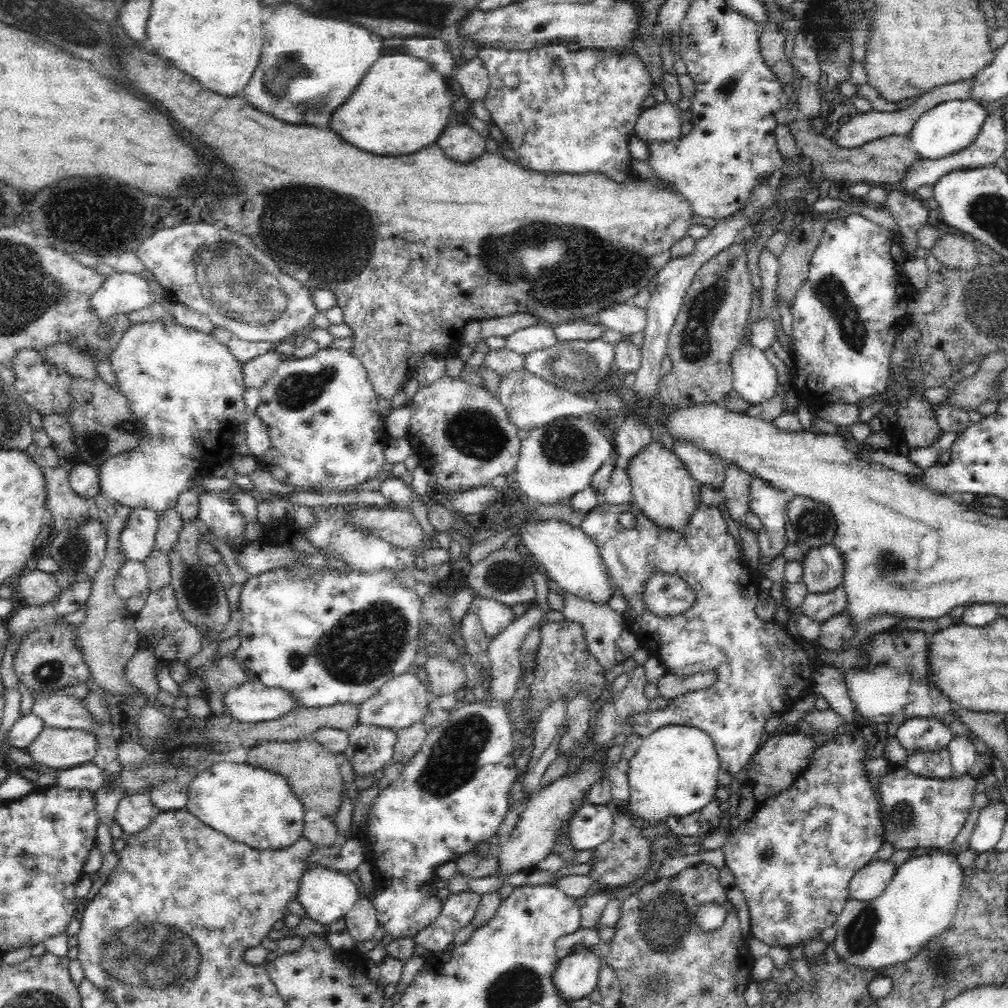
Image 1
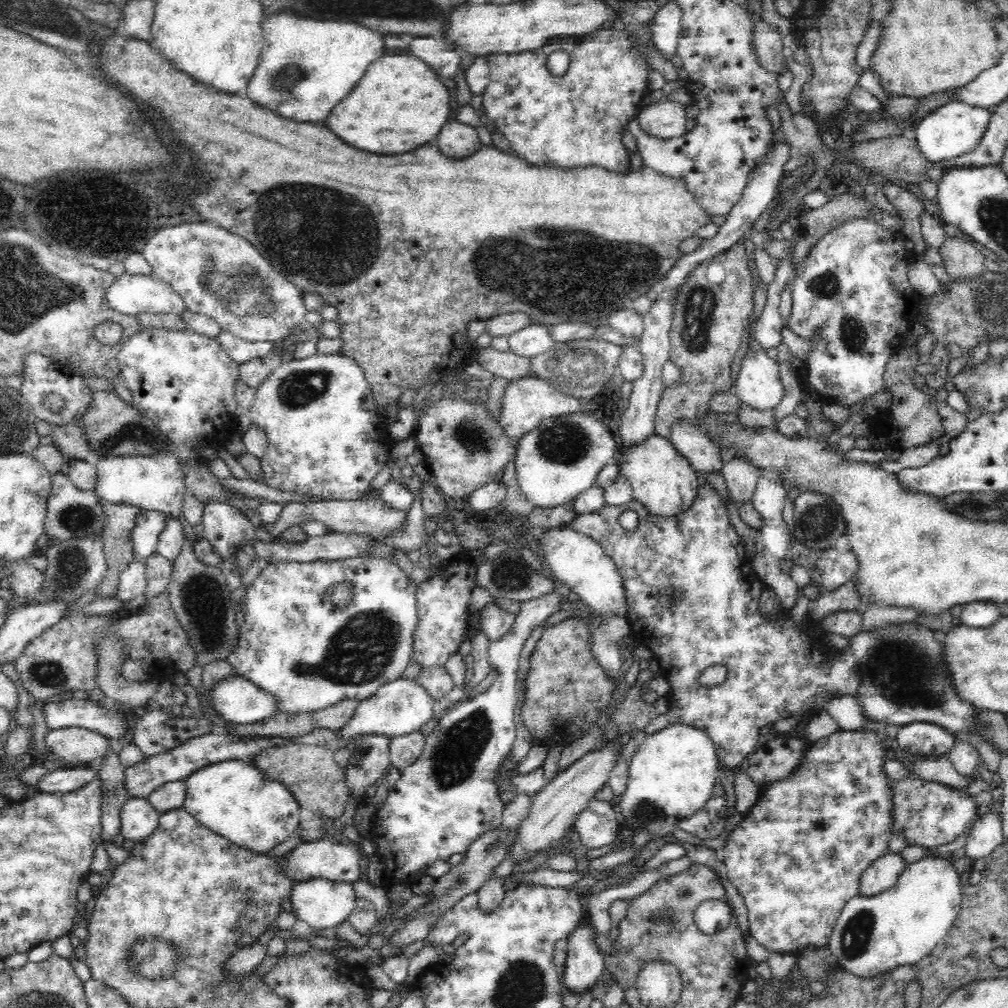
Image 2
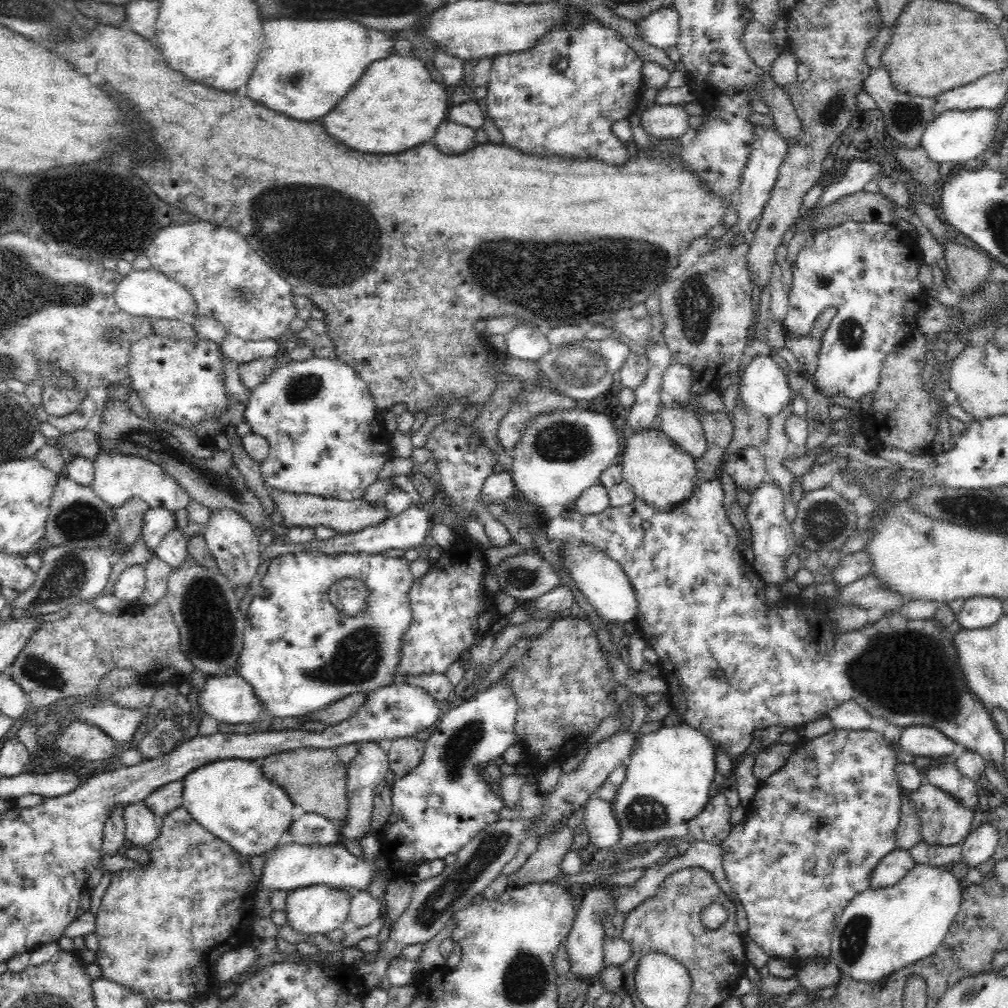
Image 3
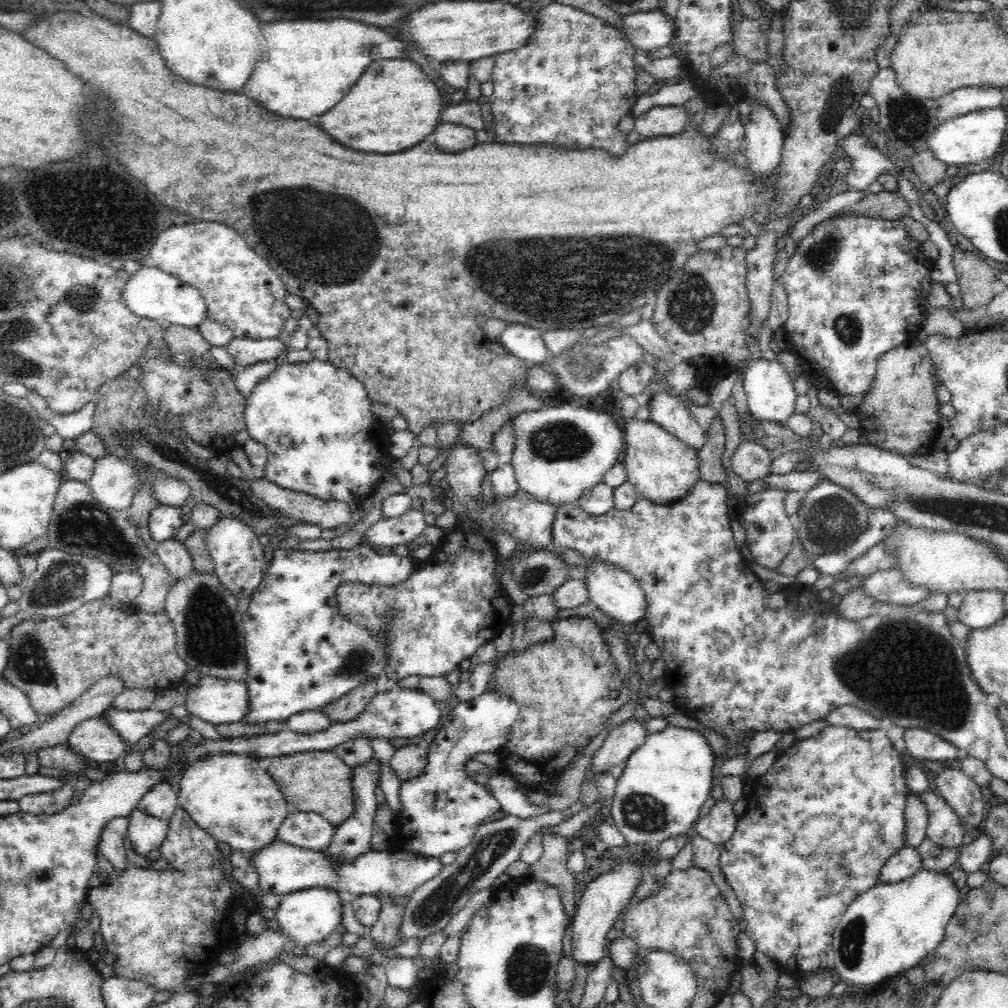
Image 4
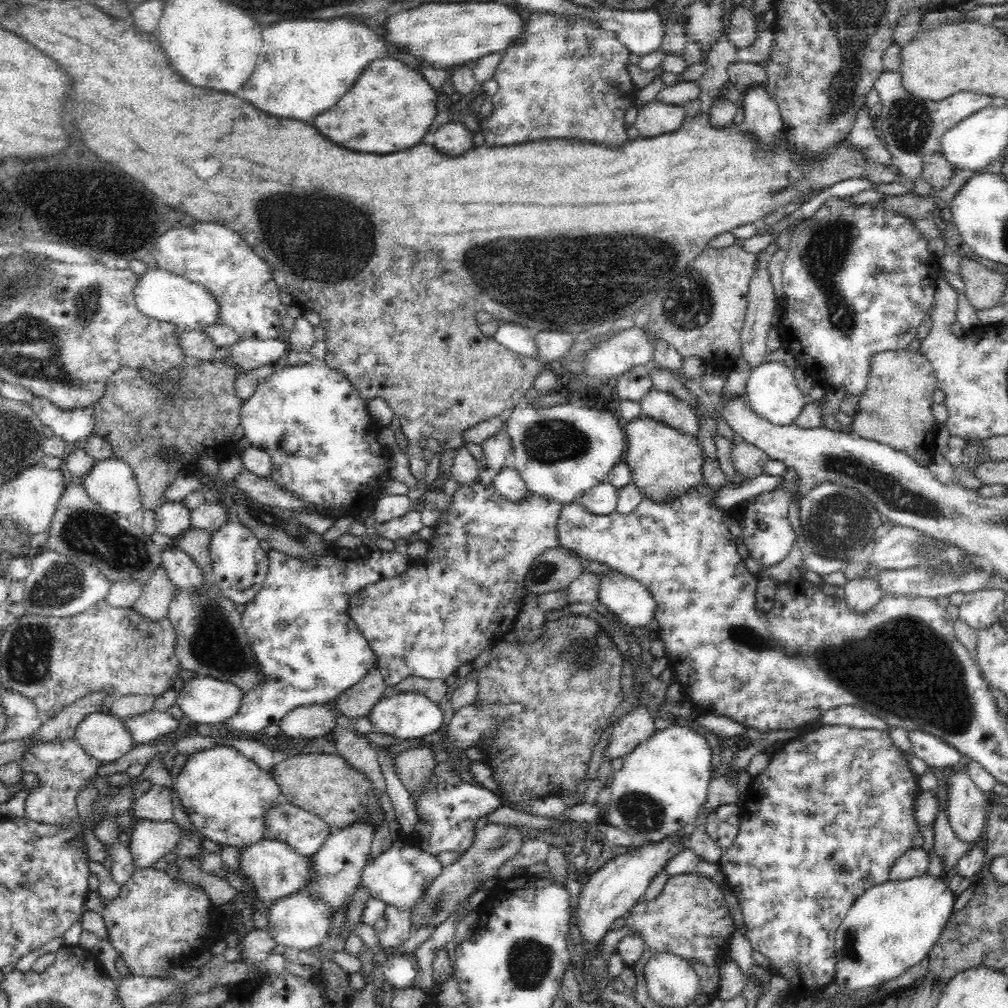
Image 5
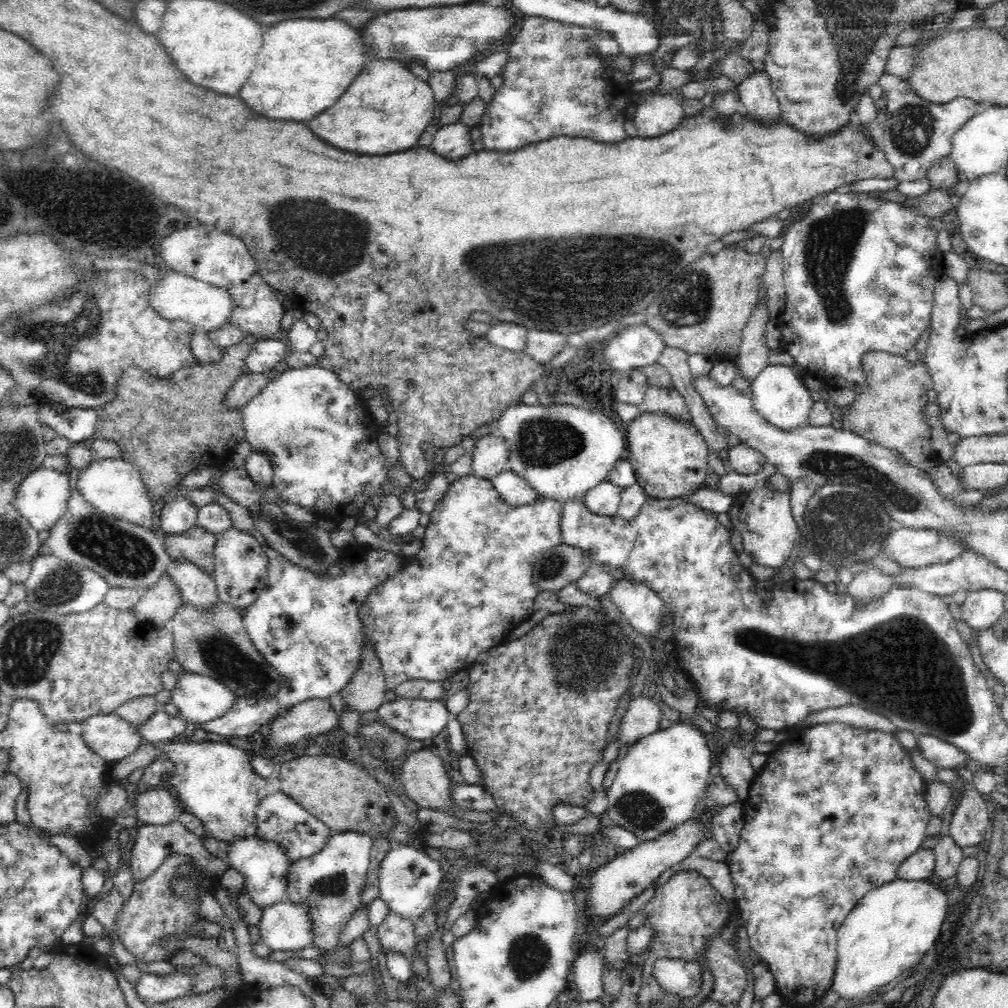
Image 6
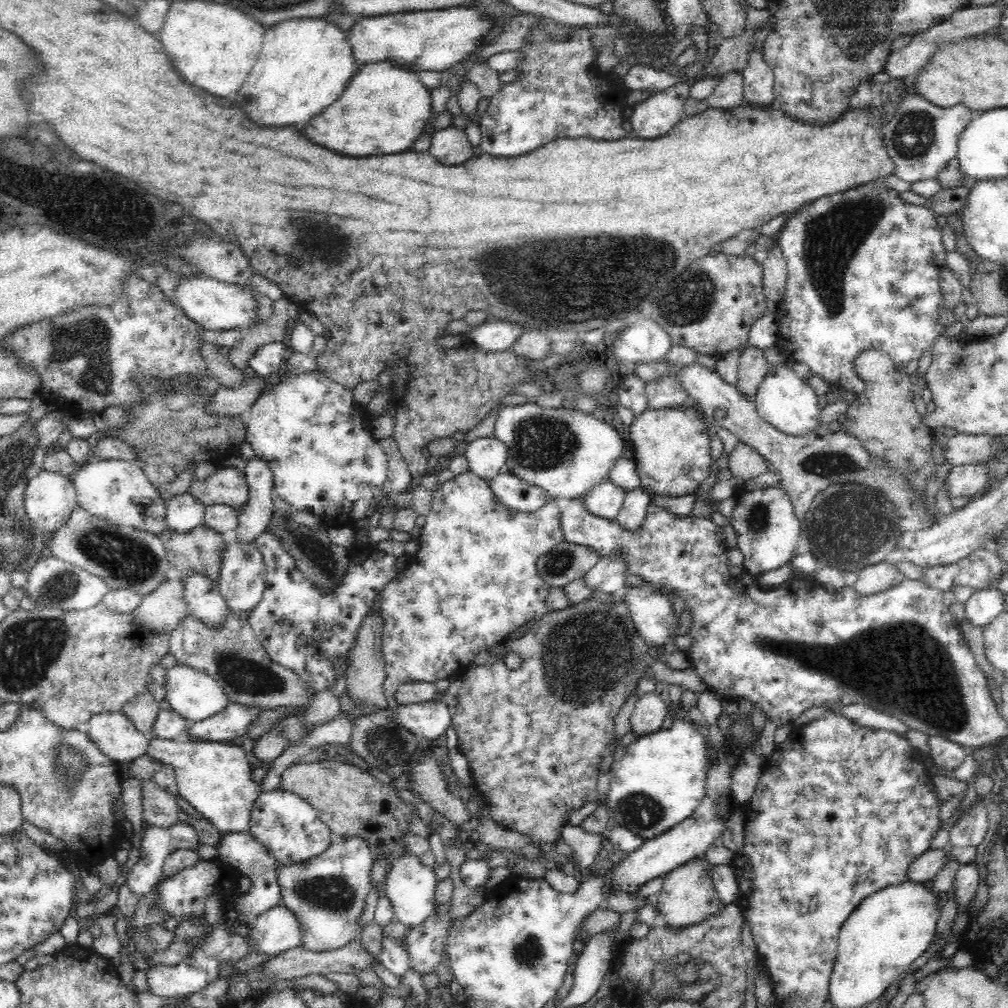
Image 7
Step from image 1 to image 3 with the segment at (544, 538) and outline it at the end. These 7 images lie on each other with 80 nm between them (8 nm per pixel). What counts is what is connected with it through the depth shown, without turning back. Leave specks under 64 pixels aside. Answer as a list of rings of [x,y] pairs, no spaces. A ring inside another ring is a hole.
[[[562,545],[560,557],[568,574],[576,582],[578,591],[582,592],[588,602],[594,606],[595,611],[606,621],[625,623],[635,619],[638,612],[638,601],[635,588],[632,586],[628,575],[615,560],[610,559],[600,549],[586,545]]]

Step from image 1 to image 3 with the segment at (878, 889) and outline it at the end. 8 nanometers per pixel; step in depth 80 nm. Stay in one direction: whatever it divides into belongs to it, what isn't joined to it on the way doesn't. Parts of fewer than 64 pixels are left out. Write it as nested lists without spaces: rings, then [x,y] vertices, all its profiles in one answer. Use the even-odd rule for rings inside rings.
[[[903,848],[890,851],[890,854],[882,858],[877,865],[872,879],[870,879],[869,888],[894,886],[906,878],[906,874],[910,874],[917,866],[910,851]]]

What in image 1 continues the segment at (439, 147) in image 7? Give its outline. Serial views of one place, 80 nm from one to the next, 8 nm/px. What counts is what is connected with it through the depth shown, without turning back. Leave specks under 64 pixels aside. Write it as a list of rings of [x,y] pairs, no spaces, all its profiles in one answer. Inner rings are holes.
[[[450,126],[440,134],[438,146],[456,162],[472,162],[484,152],[485,137],[472,126]]]

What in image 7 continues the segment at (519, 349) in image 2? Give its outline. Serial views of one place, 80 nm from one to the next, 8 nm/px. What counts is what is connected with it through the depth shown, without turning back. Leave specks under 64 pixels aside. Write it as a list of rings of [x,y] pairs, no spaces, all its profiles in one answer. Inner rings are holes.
[[[508,321],[484,322],[465,336],[466,340],[490,353],[508,351],[518,336],[523,334],[520,324]]]

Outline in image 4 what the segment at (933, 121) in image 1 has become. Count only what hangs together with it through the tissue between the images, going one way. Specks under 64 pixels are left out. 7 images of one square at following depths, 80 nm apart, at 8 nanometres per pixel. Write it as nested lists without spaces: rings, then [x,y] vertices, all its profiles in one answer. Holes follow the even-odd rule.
[[[1002,107],[978,110],[956,117],[937,126],[928,137],[929,149],[933,155],[948,166],[976,164],[996,154],[1004,142],[1007,129],[1007,113]]]

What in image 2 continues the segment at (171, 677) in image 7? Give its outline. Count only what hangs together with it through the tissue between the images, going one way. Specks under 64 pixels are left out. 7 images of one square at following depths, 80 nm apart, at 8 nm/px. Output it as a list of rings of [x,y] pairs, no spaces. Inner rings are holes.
[[[238,675],[216,682],[209,697],[210,707],[234,725],[254,724],[277,712],[272,695]]]

